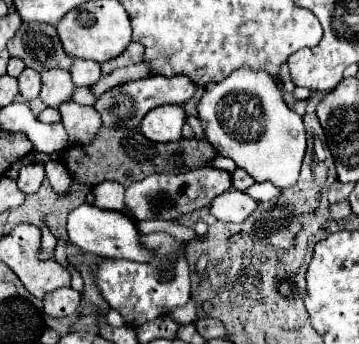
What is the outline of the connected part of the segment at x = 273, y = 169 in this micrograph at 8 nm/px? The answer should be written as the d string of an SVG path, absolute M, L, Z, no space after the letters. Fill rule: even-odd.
M248 67L238 69L232 77L206 91L198 103L198 117L206 123L206 139L212 147L220 155L230 157L256 181L272 181L276 187L288 189L300 179L300 167L306 151L306 131L302 117L284 103L280 87L272 75L252 73ZM256 101L260 103L262 127L258 137L250 139L246 137L246 117L256 117Z

